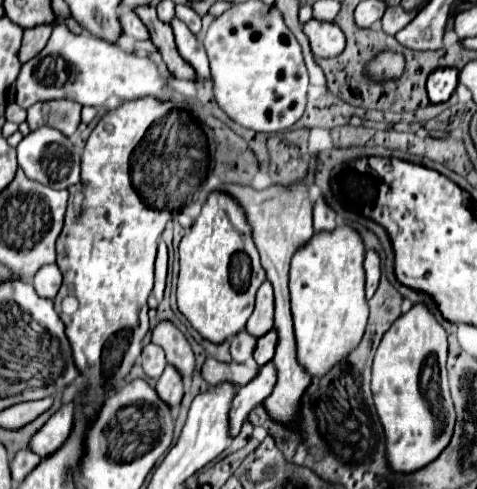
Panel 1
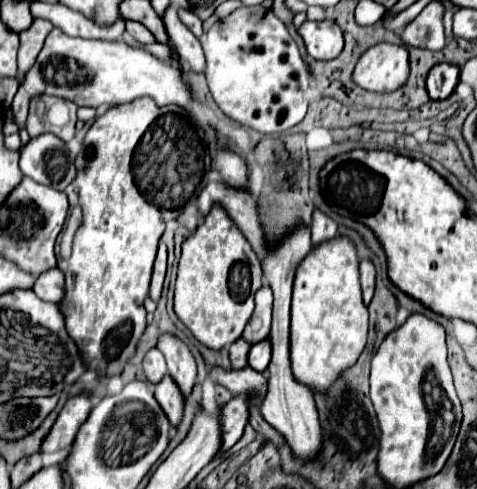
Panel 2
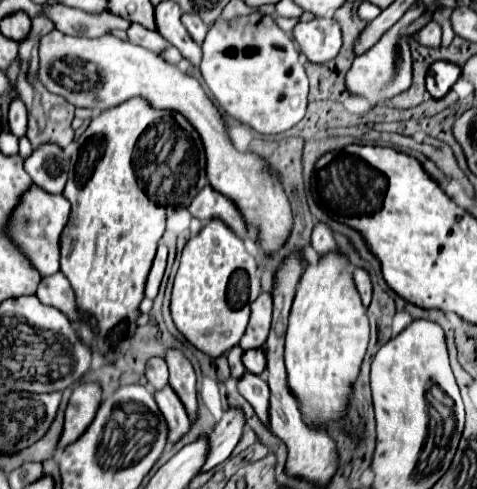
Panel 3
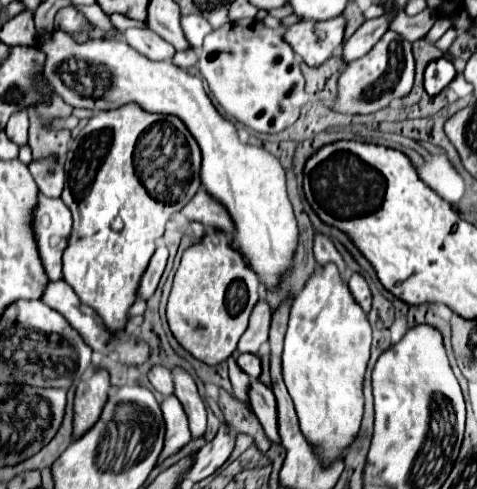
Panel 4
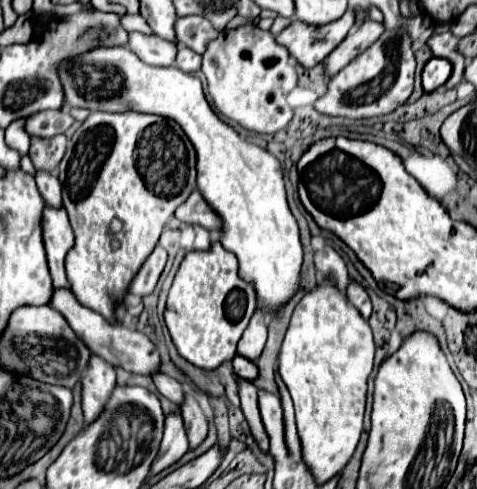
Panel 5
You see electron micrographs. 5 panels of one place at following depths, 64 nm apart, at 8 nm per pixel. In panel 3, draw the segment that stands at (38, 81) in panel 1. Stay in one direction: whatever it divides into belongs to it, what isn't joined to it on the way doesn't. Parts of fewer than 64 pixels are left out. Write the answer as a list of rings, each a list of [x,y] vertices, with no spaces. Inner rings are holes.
[[[52,30],[40,40],[38,78],[50,92],[66,98],[76,108],[108,110],[138,96],[152,108],[174,110],[186,116],[204,144],[208,184],[236,204],[242,220],[246,220],[246,228],[256,234],[256,240],[266,254],[274,254],[286,244],[294,222],[280,172],[256,152],[240,152],[234,148],[222,114],[194,76],[184,74],[178,66],[160,56],[110,34],[100,38],[76,38]],[[14,100],[10,106],[10,116],[8,116],[8,126],[10,132],[16,138],[22,138],[27,132],[28,113],[26,113],[26,106],[22,100]]]

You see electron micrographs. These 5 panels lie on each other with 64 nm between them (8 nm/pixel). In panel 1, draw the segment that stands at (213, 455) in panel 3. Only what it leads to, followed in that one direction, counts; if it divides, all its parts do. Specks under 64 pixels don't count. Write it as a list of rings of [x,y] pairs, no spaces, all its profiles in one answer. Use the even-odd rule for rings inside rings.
[[[268,362],[266,366],[260,368],[258,376],[250,384],[242,386],[236,392],[236,396],[232,398],[232,408],[228,412],[228,426],[230,426],[232,438],[236,438],[240,434],[240,428],[242,428],[244,420],[248,418],[248,412],[252,408],[260,406],[268,398],[274,384],[276,384],[276,368],[272,362]]]

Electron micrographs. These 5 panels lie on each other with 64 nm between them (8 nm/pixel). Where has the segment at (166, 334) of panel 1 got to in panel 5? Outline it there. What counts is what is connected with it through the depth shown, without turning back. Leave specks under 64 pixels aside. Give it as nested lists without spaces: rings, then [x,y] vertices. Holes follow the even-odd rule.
[[[186,394],[186,402],[182,404],[182,418],[188,436],[188,450],[196,450],[208,434],[208,422],[192,394]]]

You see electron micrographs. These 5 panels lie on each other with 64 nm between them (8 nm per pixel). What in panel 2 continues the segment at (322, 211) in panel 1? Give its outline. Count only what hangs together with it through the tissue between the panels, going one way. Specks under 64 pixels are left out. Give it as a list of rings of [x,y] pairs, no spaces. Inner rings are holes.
[[[316,210],[316,212],[314,212],[312,226],[310,226],[312,242],[314,242],[312,246],[332,240],[332,238],[336,236],[336,230],[338,230],[338,226],[334,224],[334,220],[332,220],[332,218],[328,218],[326,214],[322,214],[322,212],[318,212],[318,210]]]

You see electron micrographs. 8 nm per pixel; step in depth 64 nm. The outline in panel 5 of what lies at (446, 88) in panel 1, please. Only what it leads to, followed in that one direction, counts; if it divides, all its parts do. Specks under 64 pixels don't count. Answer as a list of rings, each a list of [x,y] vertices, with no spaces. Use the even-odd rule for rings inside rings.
[[[432,58],[428,60],[428,64],[424,66],[422,72],[422,84],[426,92],[432,92],[436,88],[440,88],[452,74],[452,64],[446,58]]]

